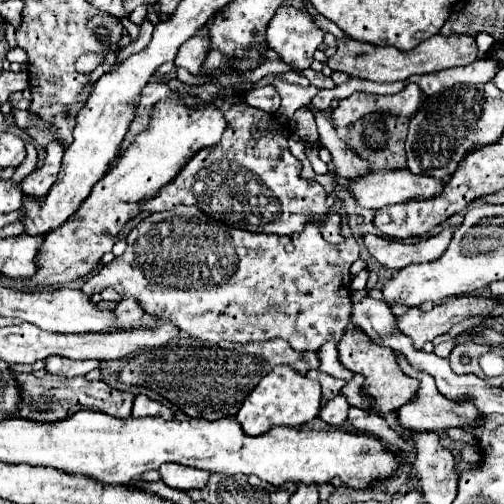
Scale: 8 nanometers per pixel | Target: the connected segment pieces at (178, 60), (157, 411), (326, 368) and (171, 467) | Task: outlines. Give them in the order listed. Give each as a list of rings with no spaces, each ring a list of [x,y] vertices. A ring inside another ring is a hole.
[[[191,37],[189,41],[185,41],[175,57],[175,65],[177,67],[185,67],[189,73],[193,75],[201,75],[205,71],[203,63],[207,59],[207,53],[211,49],[211,41],[209,39],[201,39],[201,37]]]
[[[137,395],[133,401],[133,407],[135,407],[133,409],[135,417],[163,417],[163,419],[175,417],[175,413],[167,405],[161,405],[159,401],[149,399],[147,395]]]
[[[327,343],[323,345],[319,351],[317,351],[319,359],[321,359],[321,371],[323,373],[329,373],[333,377],[339,377],[339,379],[345,379],[345,381],[351,381],[353,379],[353,371],[347,371],[343,367],[343,363],[339,363],[339,353],[337,353],[337,345],[335,343]]]
[[[165,463],[159,467],[161,481],[173,489],[203,489],[207,485],[207,479],[211,477],[209,471],[191,469],[191,467],[179,467],[177,463]]]

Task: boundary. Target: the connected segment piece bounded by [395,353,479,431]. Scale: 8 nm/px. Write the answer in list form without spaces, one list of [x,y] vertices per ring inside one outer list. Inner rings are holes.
[[[397,353],[397,357],[399,357],[399,365],[403,367],[403,371],[405,371],[407,375],[413,375],[413,377],[417,377],[417,379],[421,381],[419,393],[417,393],[409,403],[405,403],[403,407],[399,407],[399,409],[395,411],[395,413],[397,413],[397,415],[395,415],[395,421],[397,421],[397,425],[399,425],[401,429],[405,429],[405,431],[443,431],[443,429],[447,429],[447,427],[461,427],[463,423],[473,423],[475,419],[479,419],[479,411],[475,409],[473,403],[449,401],[447,397],[443,397],[443,395],[439,393],[439,389],[435,387],[435,379],[433,379],[431,375],[415,371],[415,369],[405,361],[403,355]]]

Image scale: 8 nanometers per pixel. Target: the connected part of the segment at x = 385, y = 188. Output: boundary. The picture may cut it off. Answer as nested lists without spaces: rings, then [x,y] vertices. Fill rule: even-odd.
[[[407,169],[387,171],[387,173],[375,171],[375,173],[369,173],[369,175],[357,179],[357,181],[343,181],[343,185],[347,185],[353,191],[353,195],[355,195],[355,199],[361,207],[375,209],[375,211],[385,207],[385,205],[407,203],[407,201],[413,201],[413,199],[433,199],[433,197],[441,195],[443,189],[445,189],[445,181],[429,177],[429,175],[415,175]]]

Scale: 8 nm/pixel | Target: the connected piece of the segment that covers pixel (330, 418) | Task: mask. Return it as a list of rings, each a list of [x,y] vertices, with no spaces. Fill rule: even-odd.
[[[337,395],[335,399],[327,401],[327,403],[321,407],[319,417],[321,417],[327,425],[339,427],[339,425],[343,425],[345,419],[347,419],[347,409],[349,409],[347,399],[345,399],[343,395]]]

